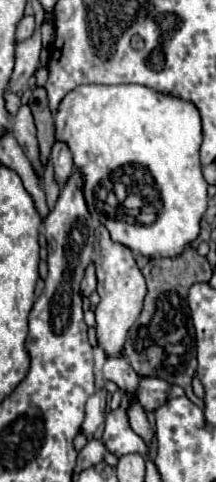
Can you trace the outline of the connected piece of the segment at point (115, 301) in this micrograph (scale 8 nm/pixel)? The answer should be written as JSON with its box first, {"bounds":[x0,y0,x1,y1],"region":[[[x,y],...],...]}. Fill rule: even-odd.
{"bounds":[95,227,147,355],"region":[[[99,227],[97,245],[99,245],[99,251],[97,251],[99,261],[97,261],[95,269],[97,269],[97,293],[101,297],[99,305],[95,307],[97,343],[105,351],[105,355],[113,355],[113,351],[121,351],[121,355],[123,355],[125,335],[129,333],[129,327],[133,327],[133,323],[137,321],[137,315],[141,315],[147,287],[145,287],[145,279],[135,263],[133,253],[127,247],[113,243],[109,237],[109,231],[105,227]]]}

